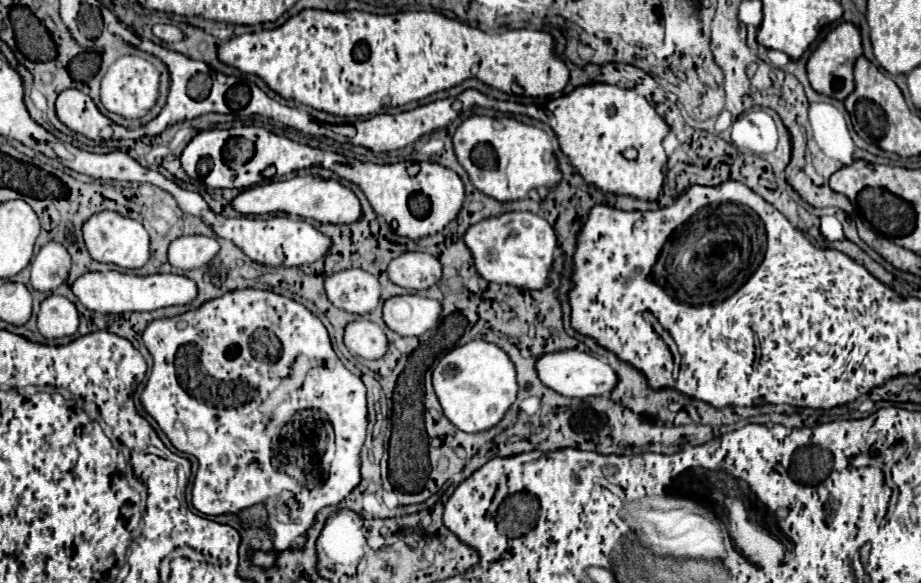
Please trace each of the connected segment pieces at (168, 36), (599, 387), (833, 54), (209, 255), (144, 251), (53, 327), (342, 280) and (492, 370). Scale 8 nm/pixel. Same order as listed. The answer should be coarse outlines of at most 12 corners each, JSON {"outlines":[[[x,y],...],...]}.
{"outlines":[[[154,25],[154,35],[164,43],[182,39],[176,25]],[[578,349],[544,353],[536,373],[564,397],[610,395],[614,369]],[[844,21],[812,51],[806,71],[814,91],[846,99],[858,29]],[[206,235],[178,237],[168,247],[170,265],[206,265],[220,245]],[[116,211],[82,225],[100,263],[138,269],[150,257],[144,225]],[[50,295],[38,311],[38,331],[66,337],[78,329],[74,303]],[[364,269],[326,275],[334,307],[370,313],[380,299],[378,279]],[[488,341],[450,349],[432,371],[444,415],[494,427],[516,399],[516,369]]]}

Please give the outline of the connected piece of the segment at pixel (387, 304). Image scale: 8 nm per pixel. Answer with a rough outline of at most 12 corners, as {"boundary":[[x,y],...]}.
{"boundary":[[422,295],[384,301],[382,319],[398,335],[438,325],[442,305]]}

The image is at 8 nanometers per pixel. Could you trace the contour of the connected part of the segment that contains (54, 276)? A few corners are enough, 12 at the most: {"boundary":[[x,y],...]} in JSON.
{"boundary":[[48,241],[32,261],[32,287],[54,291],[70,271],[70,253]]}

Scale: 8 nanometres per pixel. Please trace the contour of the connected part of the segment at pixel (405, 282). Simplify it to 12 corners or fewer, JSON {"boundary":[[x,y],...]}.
{"boundary":[[402,253],[388,265],[392,283],[428,289],[442,275],[436,257]]}

